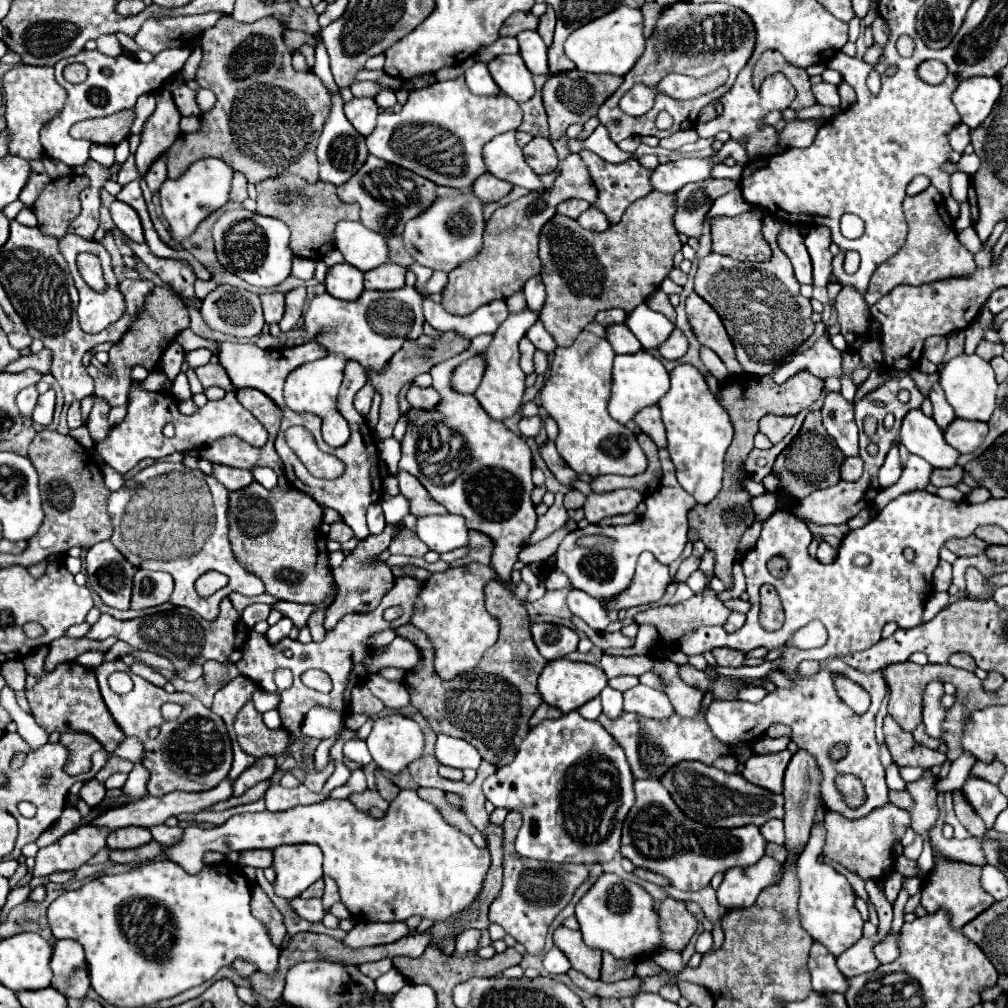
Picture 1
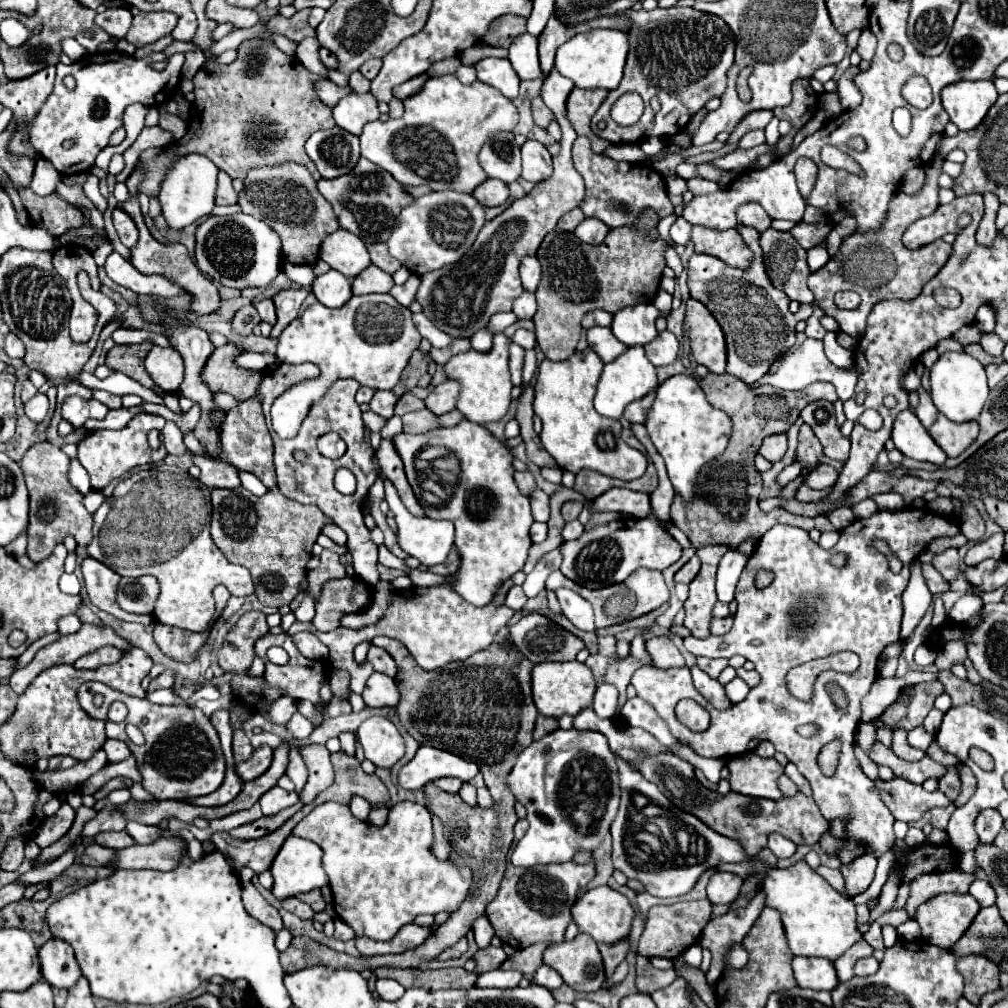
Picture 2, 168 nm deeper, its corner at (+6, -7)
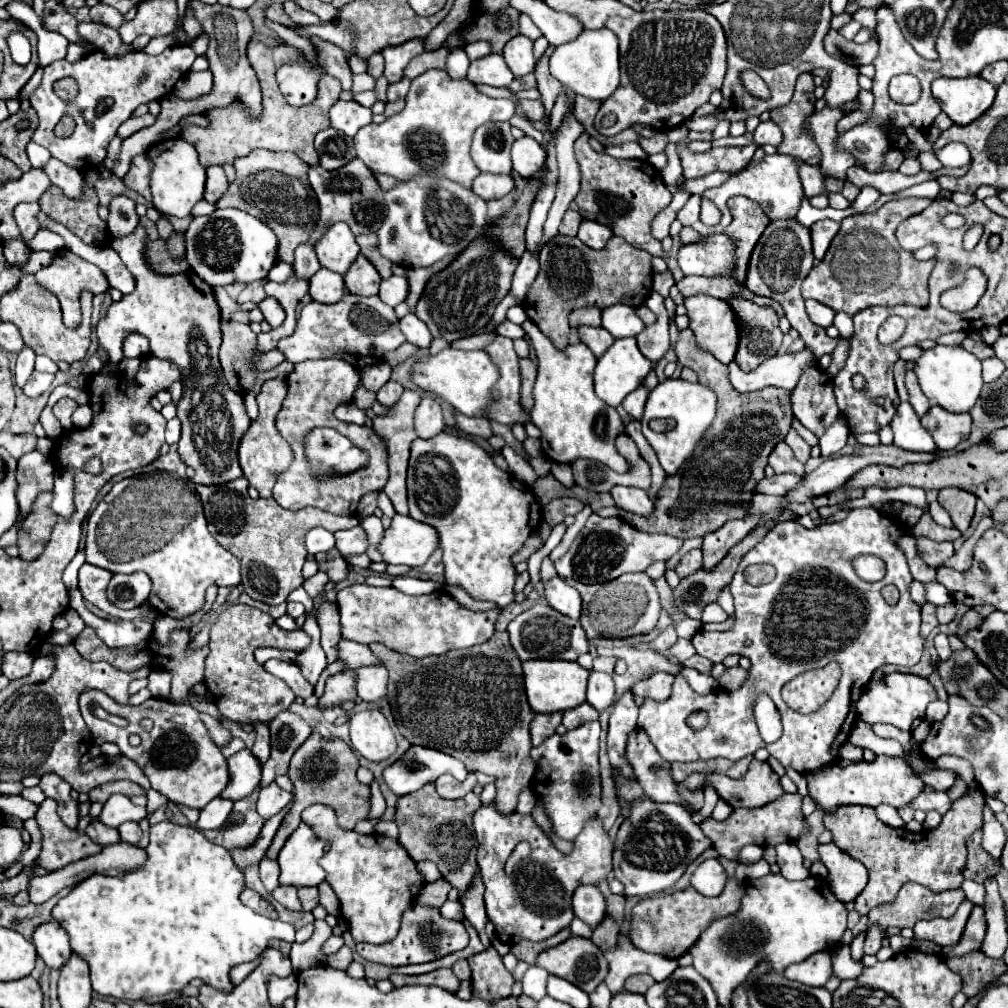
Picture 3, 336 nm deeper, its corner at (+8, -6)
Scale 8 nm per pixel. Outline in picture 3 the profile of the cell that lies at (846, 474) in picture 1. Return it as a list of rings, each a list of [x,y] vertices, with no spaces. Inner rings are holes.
[[[780,474],[772,478],[762,478],[756,484],[756,494],[774,494],[774,496],[784,496],[790,488],[794,488],[798,482],[802,482],[800,476],[796,474]]]

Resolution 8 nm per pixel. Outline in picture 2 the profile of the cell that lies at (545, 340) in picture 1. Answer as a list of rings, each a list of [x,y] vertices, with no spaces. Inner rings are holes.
[[[518,329],[514,335],[512,335],[512,341],[524,349],[534,349],[536,345],[536,335],[528,329]]]

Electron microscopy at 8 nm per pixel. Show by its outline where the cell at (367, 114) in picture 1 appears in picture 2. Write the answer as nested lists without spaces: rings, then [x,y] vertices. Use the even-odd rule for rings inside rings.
[[[350,93],[334,107],[334,121],[338,127],[352,135],[360,135],[362,127],[370,121],[376,121],[380,117],[378,101],[372,93],[356,95]]]

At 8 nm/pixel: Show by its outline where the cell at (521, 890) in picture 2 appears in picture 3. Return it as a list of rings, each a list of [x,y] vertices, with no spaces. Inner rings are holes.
[[[494,800],[476,810],[474,830],[478,840],[478,866],[486,886],[486,914],[496,928],[496,936],[508,946],[514,946],[524,938],[540,942],[566,928],[574,918],[572,892],[580,884],[598,884],[598,880],[608,878],[612,872],[614,844],[598,816],[592,818],[592,822],[588,822],[588,826],[584,826],[584,830],[576,836],[570,854],[552,846],[550,838],[536,826],[532,816],[518,812],[502,814]],[[516,842],[528,842],[532,846],[532,854],[524,858],[524,862],[518,862],[512,874],[506,874],[504,864]]]

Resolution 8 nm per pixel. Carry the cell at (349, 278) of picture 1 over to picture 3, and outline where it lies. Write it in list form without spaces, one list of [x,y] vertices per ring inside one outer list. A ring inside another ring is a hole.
[[[320,268],[312,278],[310,278],[310,296],[312,300],[318,300],[322,304],[334,304],[346,294],[346,286],[340,274],[330,272],[326,268]]]

